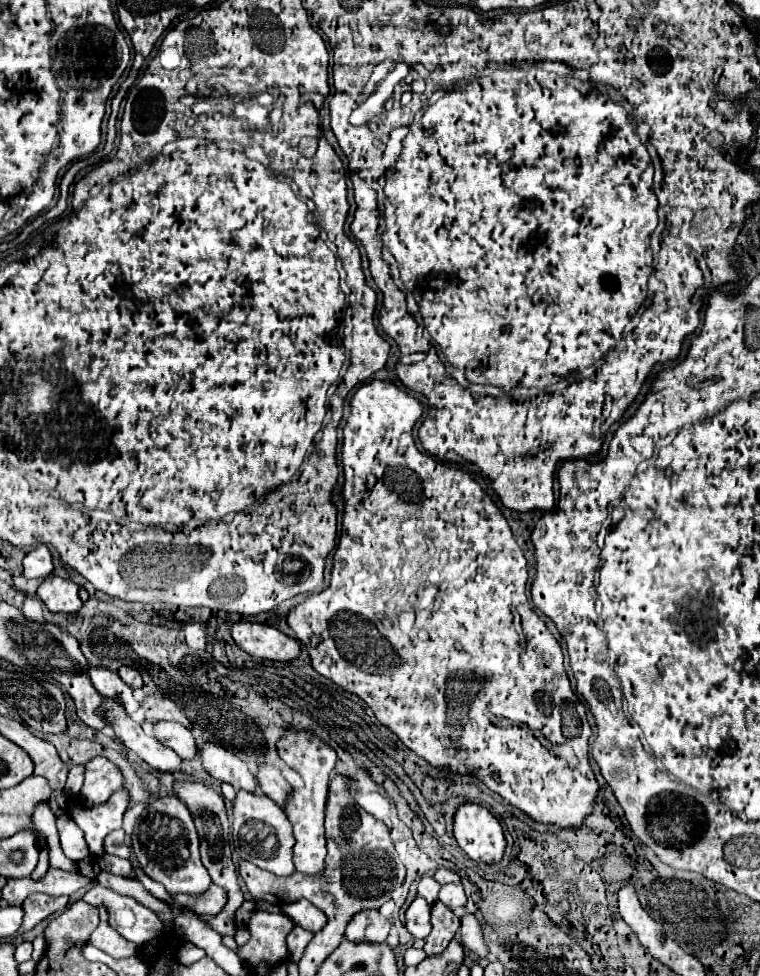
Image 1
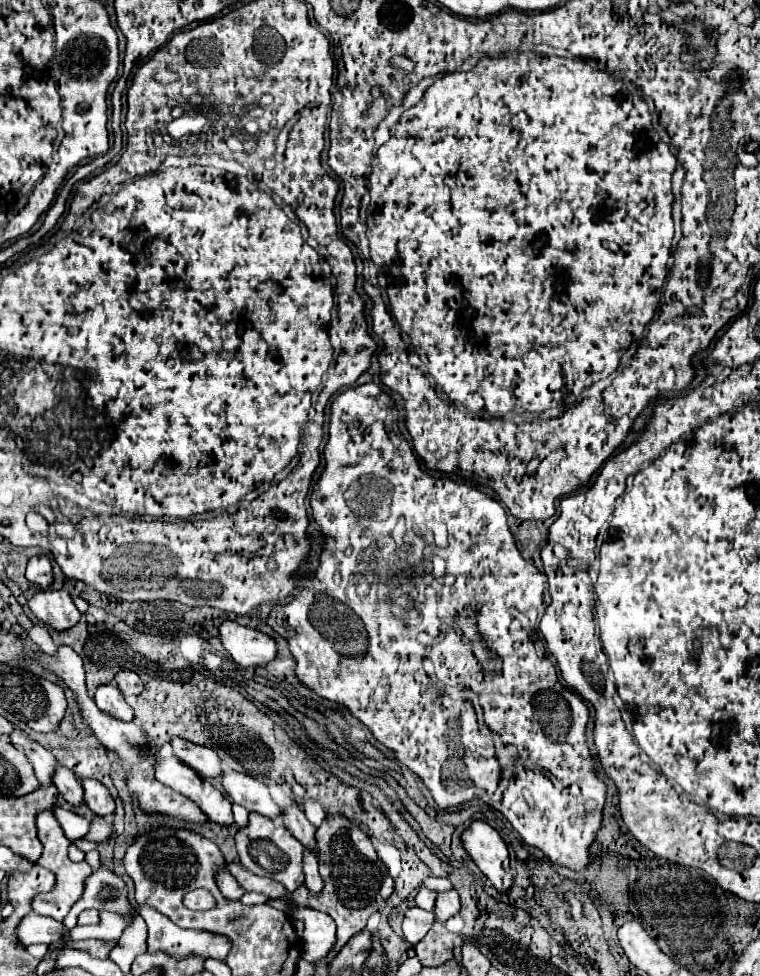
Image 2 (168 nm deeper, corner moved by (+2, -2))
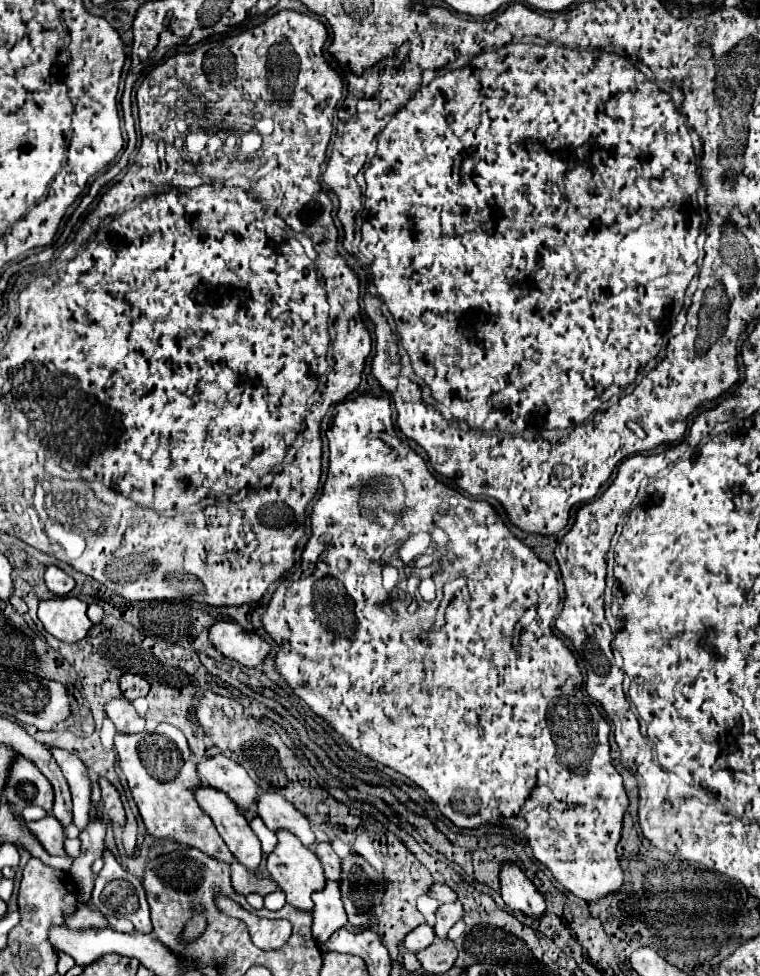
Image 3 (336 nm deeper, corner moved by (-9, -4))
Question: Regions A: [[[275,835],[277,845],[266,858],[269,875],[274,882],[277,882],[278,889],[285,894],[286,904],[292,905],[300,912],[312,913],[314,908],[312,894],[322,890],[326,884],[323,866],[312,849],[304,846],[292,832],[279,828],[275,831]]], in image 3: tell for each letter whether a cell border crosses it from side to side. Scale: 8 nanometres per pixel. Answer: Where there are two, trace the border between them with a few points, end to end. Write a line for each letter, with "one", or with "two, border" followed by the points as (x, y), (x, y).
A: one

